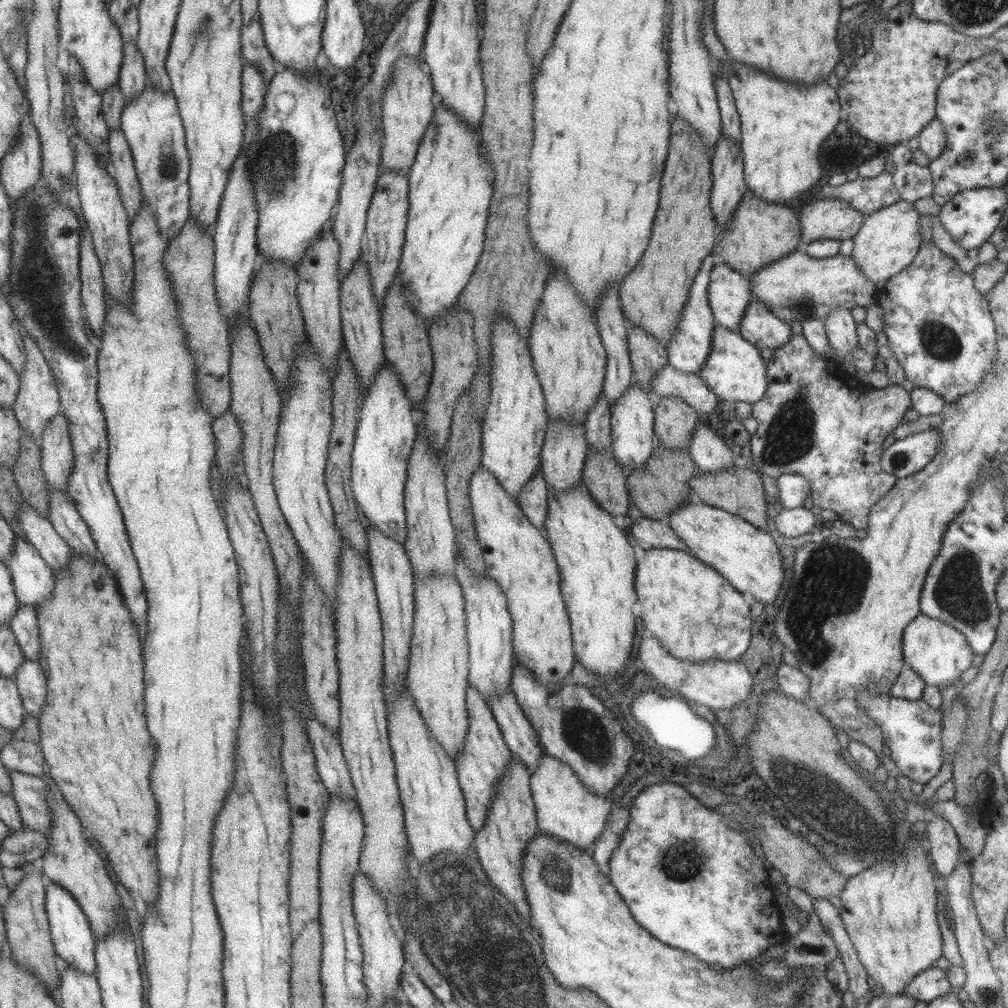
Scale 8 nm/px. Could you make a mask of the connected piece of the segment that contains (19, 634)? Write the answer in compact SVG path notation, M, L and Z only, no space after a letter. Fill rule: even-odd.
M19 605L11 618L9 629L15 635L23 657L38 661L40 642L36 608L33 605Z

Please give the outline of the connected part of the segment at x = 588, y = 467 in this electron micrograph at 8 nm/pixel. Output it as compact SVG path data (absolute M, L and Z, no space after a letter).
M588 451L581 483L592 500L613 518L627 514L629 498L625 478L625 471L609 452Z

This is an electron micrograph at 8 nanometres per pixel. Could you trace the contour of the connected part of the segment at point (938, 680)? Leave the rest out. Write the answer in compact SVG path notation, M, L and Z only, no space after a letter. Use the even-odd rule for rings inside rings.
M921 612L903 628L901 644L904 664L909 665L925 684L933 686L957 680L971 666L971 658L975 655L963 634L941 620L929 618Z

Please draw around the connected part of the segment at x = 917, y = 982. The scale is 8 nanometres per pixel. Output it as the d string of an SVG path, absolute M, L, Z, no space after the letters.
M930 967L923 973L917 974L904 987L901 994L928 1003L933 998L944 996L949 988L950 985L949 980L947 980L946 970Z

